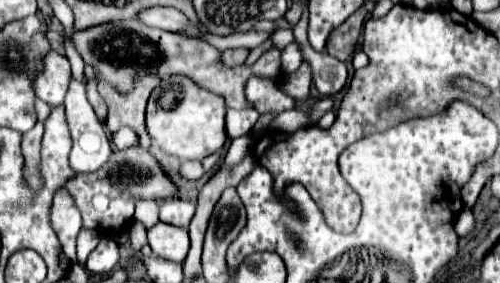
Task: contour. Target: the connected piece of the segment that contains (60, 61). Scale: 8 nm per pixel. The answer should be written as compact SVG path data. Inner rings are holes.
M52 52L46 56L44 72L38 74L36 82L36 96L50 104L52 108L64 104L64 96L70 86L70 62L66 56L60 56L58 52Z

